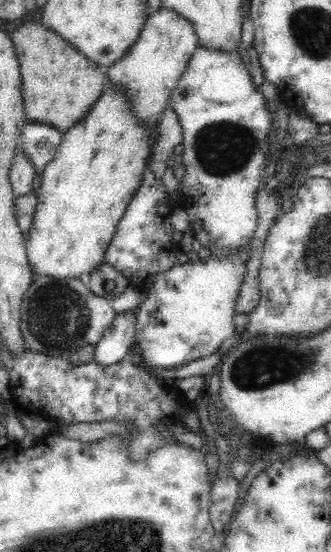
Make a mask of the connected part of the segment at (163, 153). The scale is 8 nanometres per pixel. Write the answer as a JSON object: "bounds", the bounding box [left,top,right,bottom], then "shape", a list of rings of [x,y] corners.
{"bounds":[149,107,183,181],"shape":[[[170,107],[165,108],[159,117],[158,138],[155,156],[151,158],[149,169],[155,179],[161,181],[167,170],[169,156],[176,149],[179,150],[183,142],[182,126],[176,112]]]}

